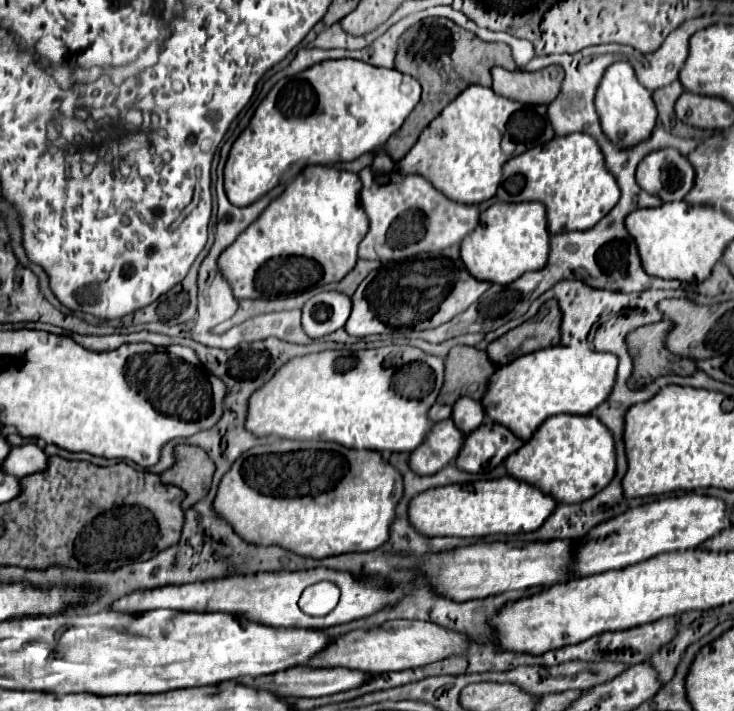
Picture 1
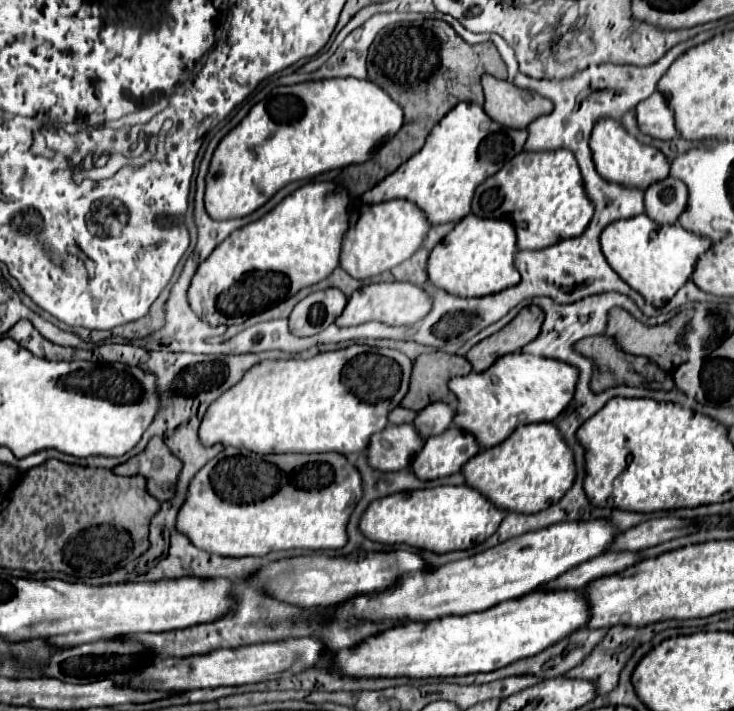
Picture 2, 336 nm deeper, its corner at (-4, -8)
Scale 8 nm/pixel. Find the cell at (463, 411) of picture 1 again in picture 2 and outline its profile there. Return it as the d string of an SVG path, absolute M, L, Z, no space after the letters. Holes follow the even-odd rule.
M430 402L424 410L418 412L418 416L416 416L416 420L412 424L416 426L418 436L422 440L426 440L430 436L442 434L452 424L452 418L454 418L454 410L448 404Z

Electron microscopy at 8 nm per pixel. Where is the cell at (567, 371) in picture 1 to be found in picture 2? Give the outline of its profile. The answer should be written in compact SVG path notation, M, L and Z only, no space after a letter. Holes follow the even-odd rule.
M512 352L498 358L484 372L470 372L468 376L456 376L448 380L448 388L458 398L454 426L474 434L480 448L492 448L500 444L518 422L550 422L572 400L576 386L576 368L564 362Z

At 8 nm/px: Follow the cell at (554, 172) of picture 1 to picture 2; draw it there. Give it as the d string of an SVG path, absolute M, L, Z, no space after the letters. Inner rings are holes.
M568 150L522 152L508 160L474 194L472 214L480 218L508 218L516 230L520 250L540 250L566 238L580 236L592 220L592 202L584 194L576 158Z

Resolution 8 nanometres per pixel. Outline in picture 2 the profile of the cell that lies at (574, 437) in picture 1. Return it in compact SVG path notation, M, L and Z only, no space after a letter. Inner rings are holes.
M552 422L518 426L504 442L470 458L460 472L464 474L466 486L474 486L482 496L488 496L496 508L522 514L534 514L536 510L544 510L544 506L558 502L576 476L572 450Z

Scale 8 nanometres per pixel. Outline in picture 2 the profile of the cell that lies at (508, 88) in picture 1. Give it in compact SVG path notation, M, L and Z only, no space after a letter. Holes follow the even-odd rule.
M490 74L482 76L482 86L486 96L484 112L504 128L522 130L538 116L552 112L552 102L546 98L536 92L520 90L514 84L498 80Z

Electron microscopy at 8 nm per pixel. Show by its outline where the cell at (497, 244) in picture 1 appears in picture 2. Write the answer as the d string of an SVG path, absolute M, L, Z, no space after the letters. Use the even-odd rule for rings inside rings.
M468 214L444 236L440 244L432 248L426 274L436 288L446 290L448 294L464 298L488 296L520 282L520 274L514 266L514 254L516 232L510 222Z

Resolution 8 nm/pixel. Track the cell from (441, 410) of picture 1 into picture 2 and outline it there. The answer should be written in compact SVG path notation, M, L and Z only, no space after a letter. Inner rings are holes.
M396 408L388 416L390 424L410 424L414 418L416 418L416 412L408 410L408 408Z

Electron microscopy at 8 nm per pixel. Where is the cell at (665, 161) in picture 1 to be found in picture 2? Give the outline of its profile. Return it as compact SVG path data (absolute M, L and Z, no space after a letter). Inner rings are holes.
M668 176L644 192L644 212L658 224L676 224L686 208L686 200L688 190L684 182Z

